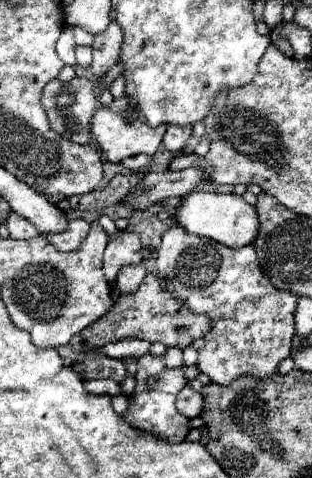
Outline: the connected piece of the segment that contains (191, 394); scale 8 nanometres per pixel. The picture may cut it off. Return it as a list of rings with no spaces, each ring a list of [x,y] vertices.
[[[184,387],[178,393],[176,407],[184,417],[188,417],[188,419],[198,417],[202,413],[202,405],[204,405],[204,397],[200,393],[196,393],[192,387]]]

